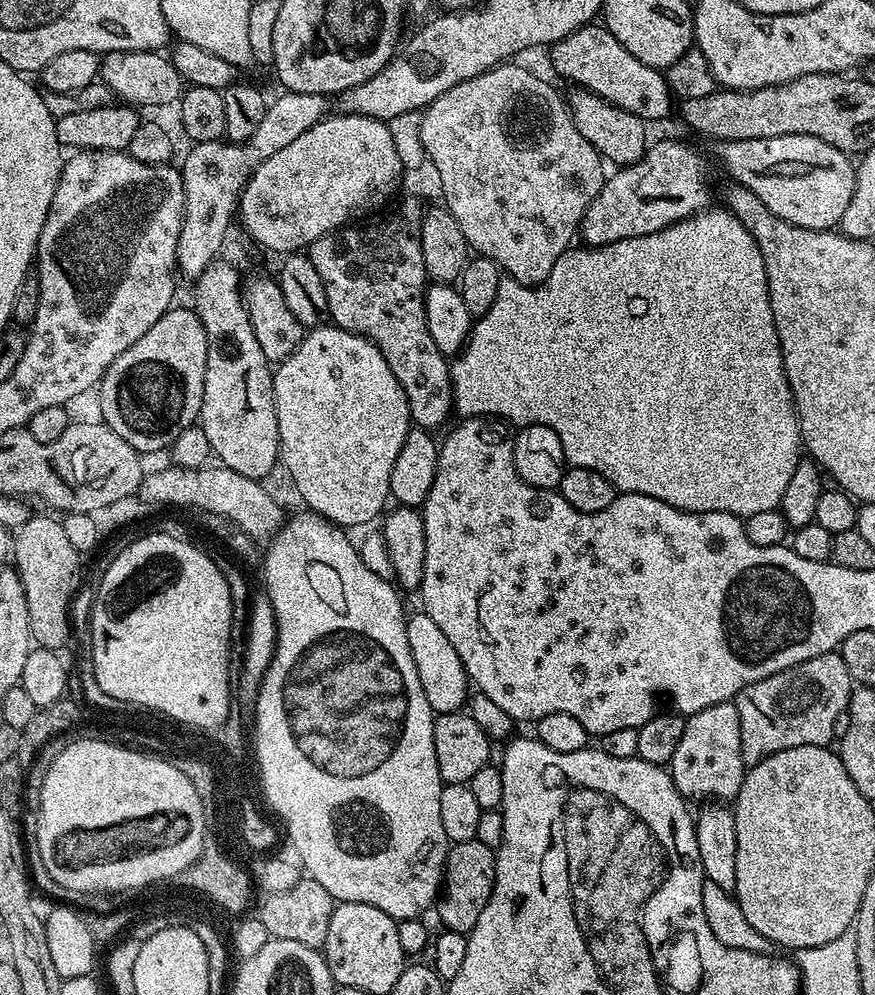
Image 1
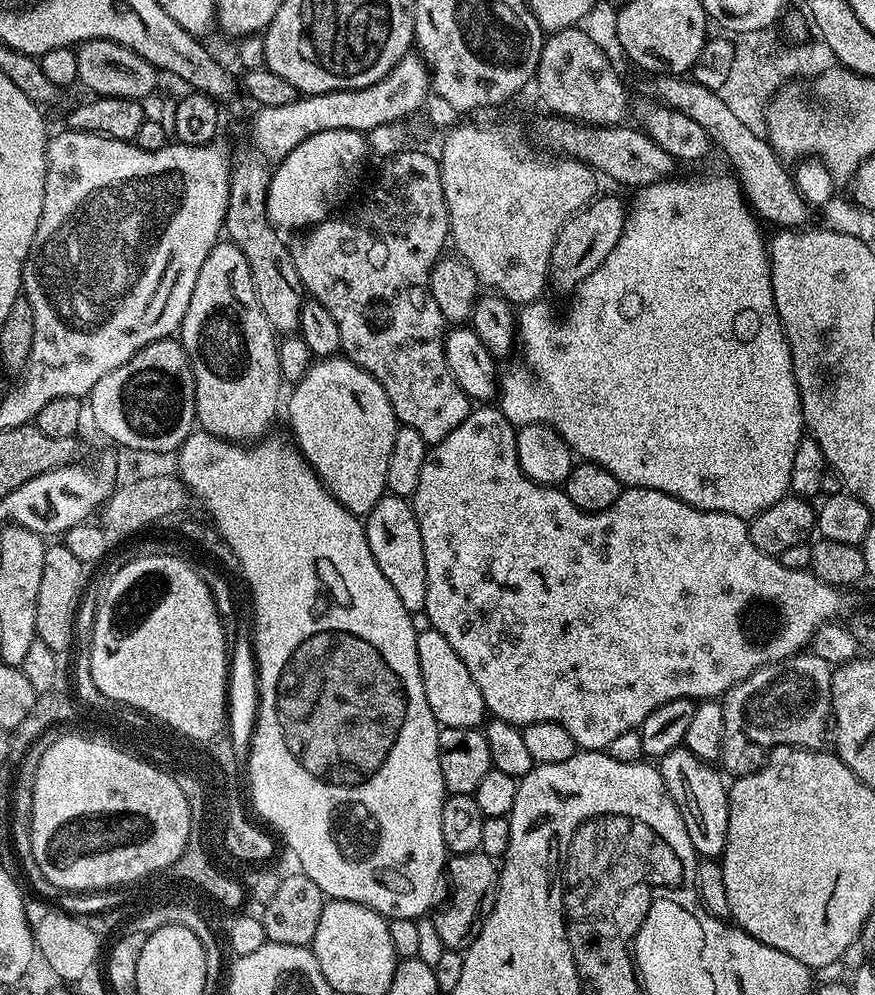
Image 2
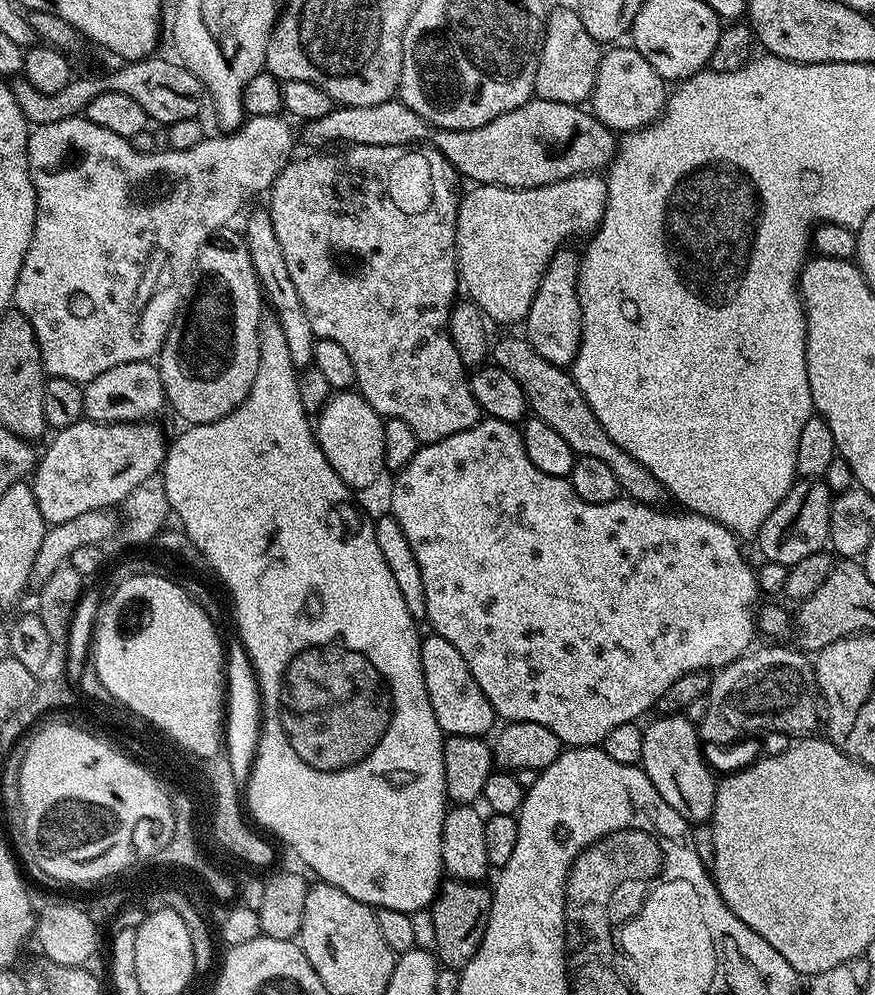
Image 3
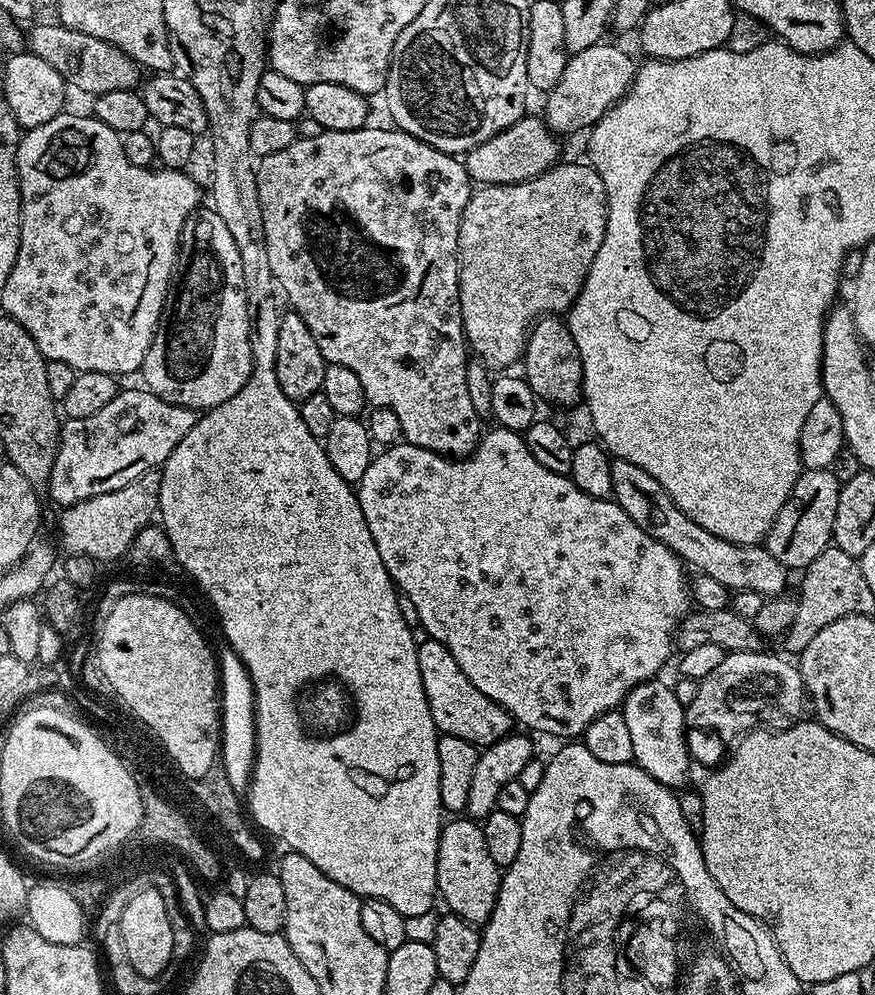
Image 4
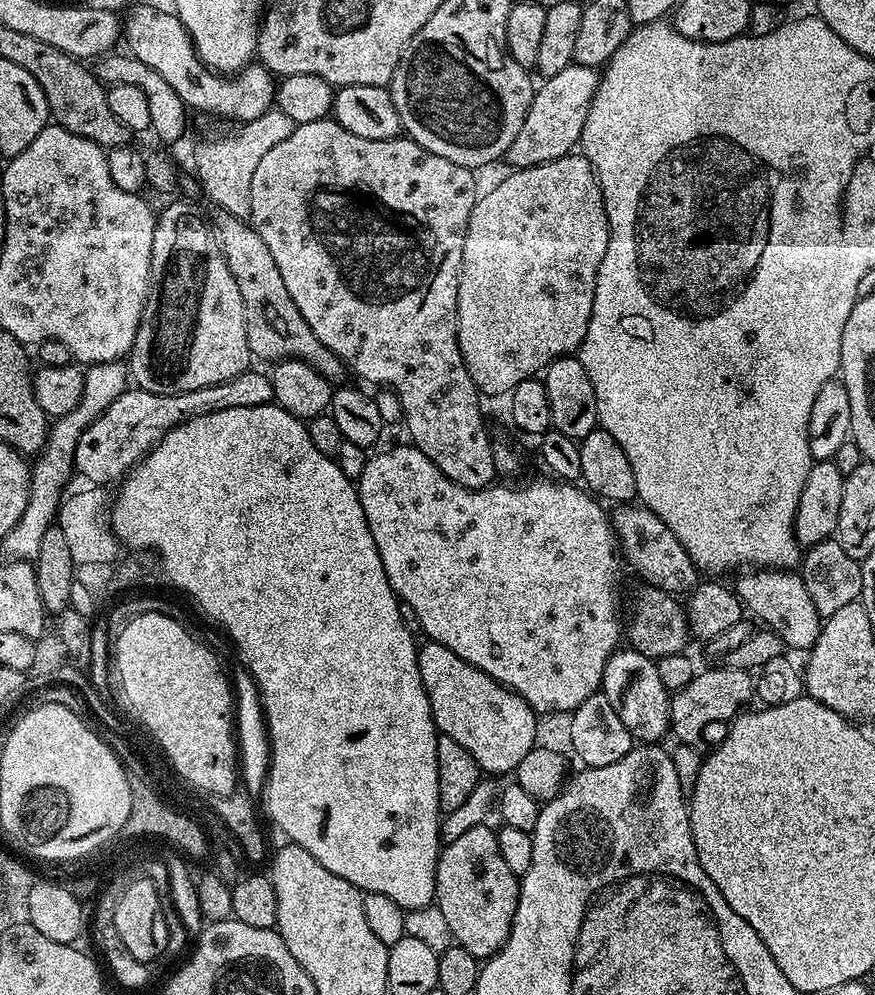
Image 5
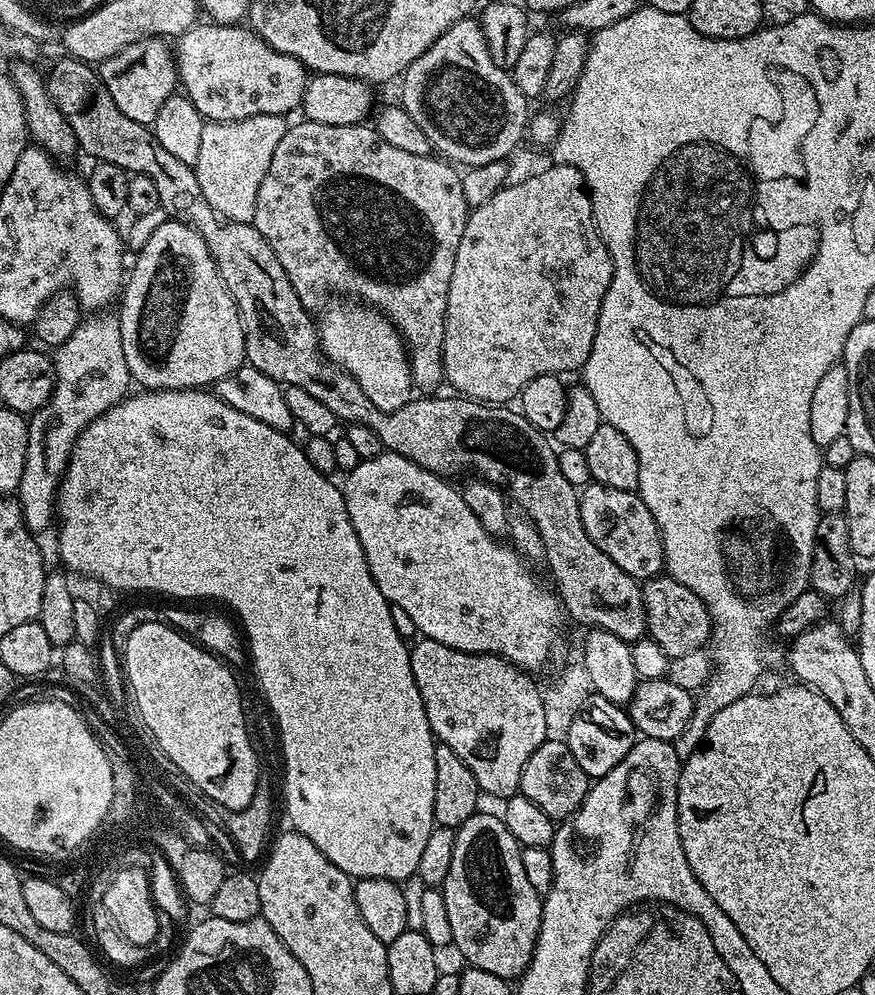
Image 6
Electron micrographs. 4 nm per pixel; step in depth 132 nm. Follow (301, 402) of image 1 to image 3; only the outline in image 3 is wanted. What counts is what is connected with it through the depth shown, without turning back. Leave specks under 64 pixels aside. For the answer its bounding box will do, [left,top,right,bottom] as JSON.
[314,390,384,490]

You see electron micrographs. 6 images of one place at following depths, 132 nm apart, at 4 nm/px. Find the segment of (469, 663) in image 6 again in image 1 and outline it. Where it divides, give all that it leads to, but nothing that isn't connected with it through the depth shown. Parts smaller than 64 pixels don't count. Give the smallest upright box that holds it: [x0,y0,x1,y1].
[406,610,470,713]

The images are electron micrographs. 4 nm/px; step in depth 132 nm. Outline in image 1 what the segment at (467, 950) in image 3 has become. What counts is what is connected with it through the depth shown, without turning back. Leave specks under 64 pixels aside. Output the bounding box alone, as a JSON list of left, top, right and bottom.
[436,838,496,935]

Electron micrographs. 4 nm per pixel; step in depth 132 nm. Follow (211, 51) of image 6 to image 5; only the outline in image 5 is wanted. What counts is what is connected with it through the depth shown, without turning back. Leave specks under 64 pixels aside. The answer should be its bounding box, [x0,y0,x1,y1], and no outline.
[122,4,278,122]

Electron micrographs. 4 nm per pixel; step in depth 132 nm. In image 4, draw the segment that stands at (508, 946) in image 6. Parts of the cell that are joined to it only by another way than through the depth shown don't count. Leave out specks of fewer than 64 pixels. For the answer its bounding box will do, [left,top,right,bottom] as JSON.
[436,818,502,926]

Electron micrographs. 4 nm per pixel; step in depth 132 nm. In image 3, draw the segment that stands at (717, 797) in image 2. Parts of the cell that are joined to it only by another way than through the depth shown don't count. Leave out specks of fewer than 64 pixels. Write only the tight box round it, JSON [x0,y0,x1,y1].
[640,714,718,826]

